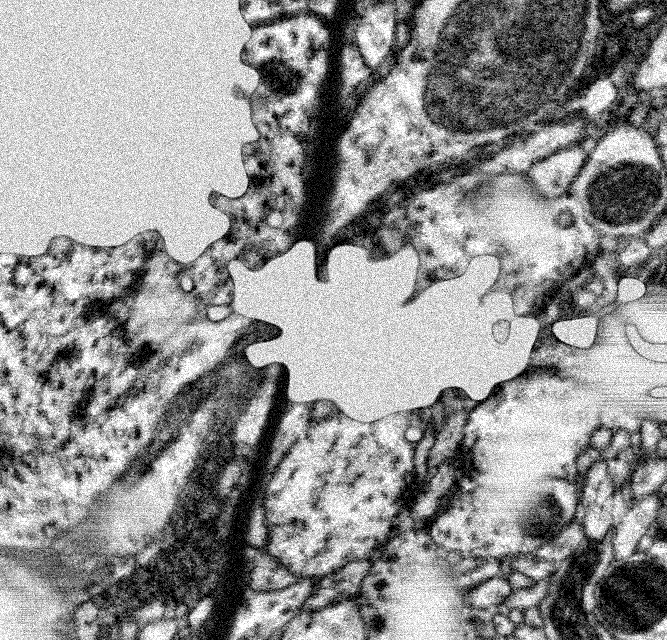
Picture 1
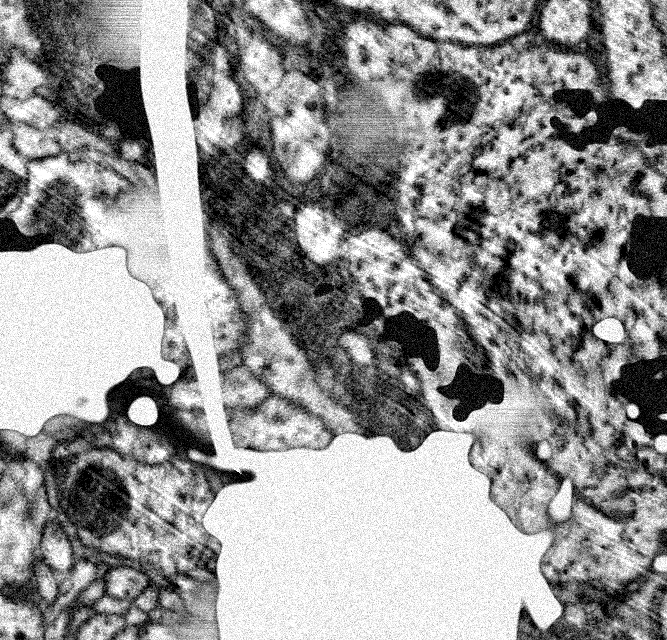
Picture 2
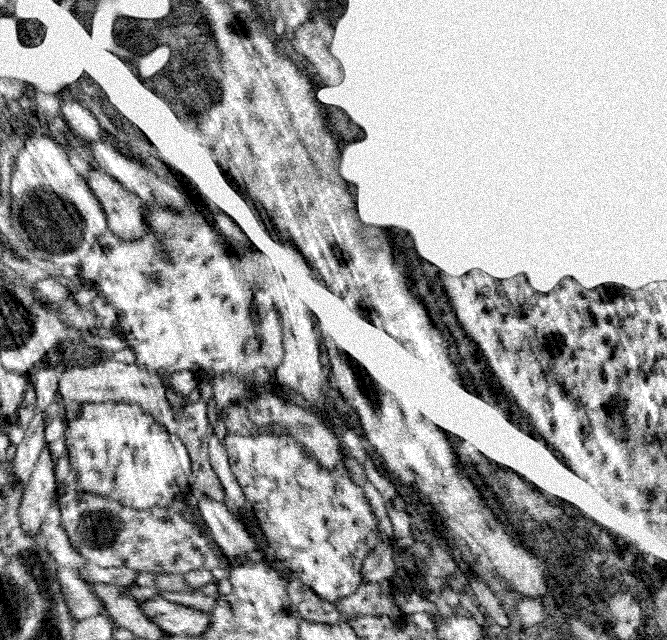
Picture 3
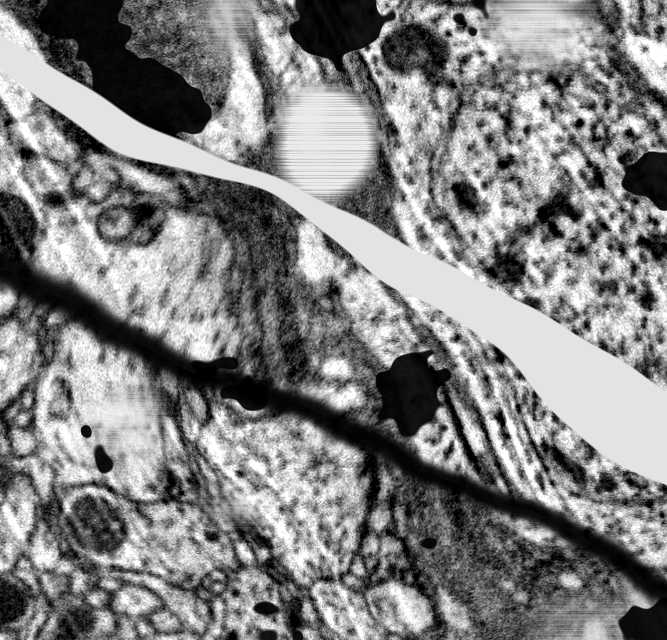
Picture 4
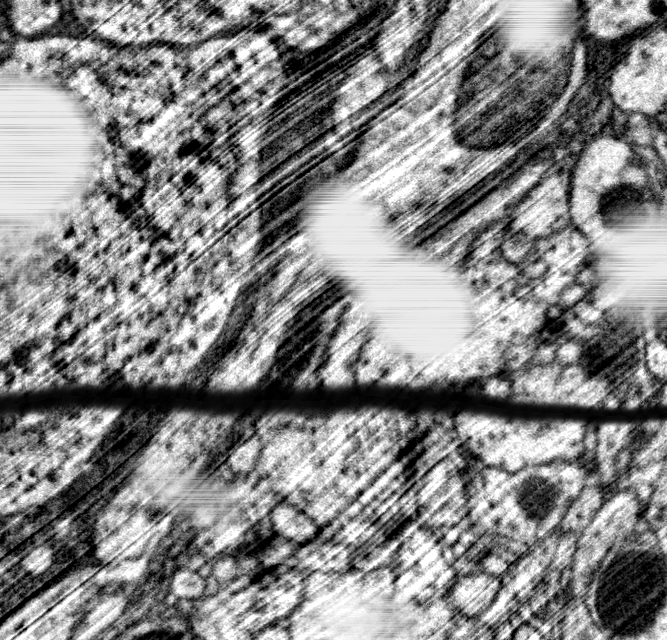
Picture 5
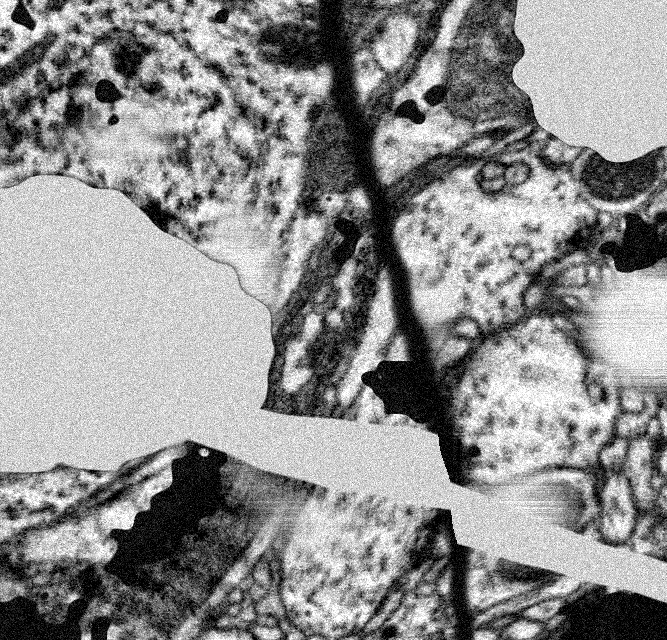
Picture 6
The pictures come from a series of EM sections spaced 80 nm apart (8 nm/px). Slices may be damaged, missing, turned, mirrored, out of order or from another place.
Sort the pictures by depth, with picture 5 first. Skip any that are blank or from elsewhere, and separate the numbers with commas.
5, 3, 1, 6, 4, 2

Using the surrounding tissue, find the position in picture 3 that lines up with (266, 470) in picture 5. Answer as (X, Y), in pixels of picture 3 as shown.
(385, 532)

